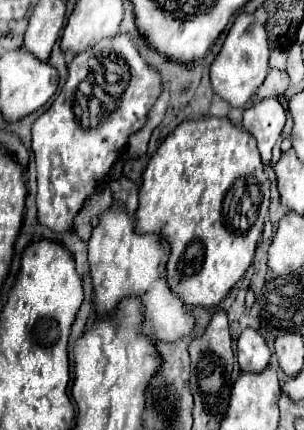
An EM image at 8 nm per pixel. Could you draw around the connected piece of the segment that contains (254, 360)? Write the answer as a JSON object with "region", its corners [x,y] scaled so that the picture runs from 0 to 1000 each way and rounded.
{"region":[[[806,763],[780,791],[780,837],[799,865],[859,865],[891,833],[891,814],[872,786],[832,767]]]}

